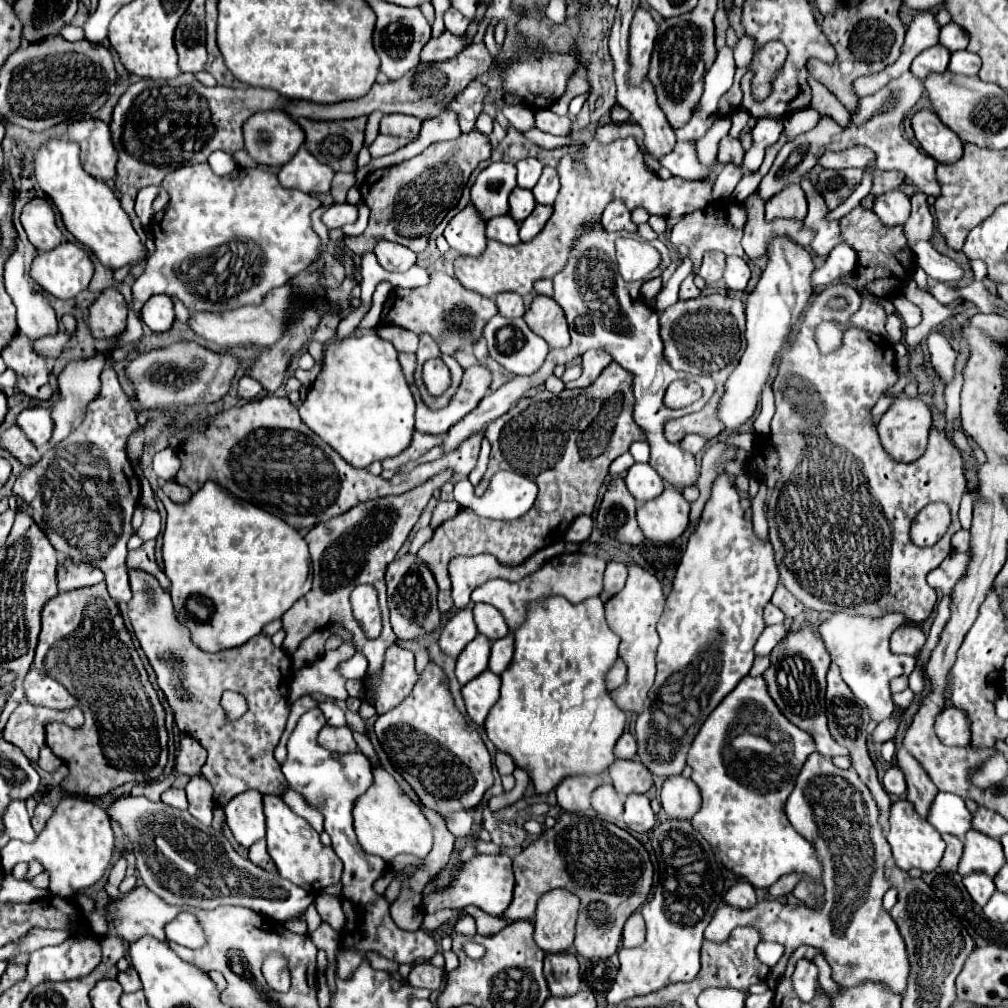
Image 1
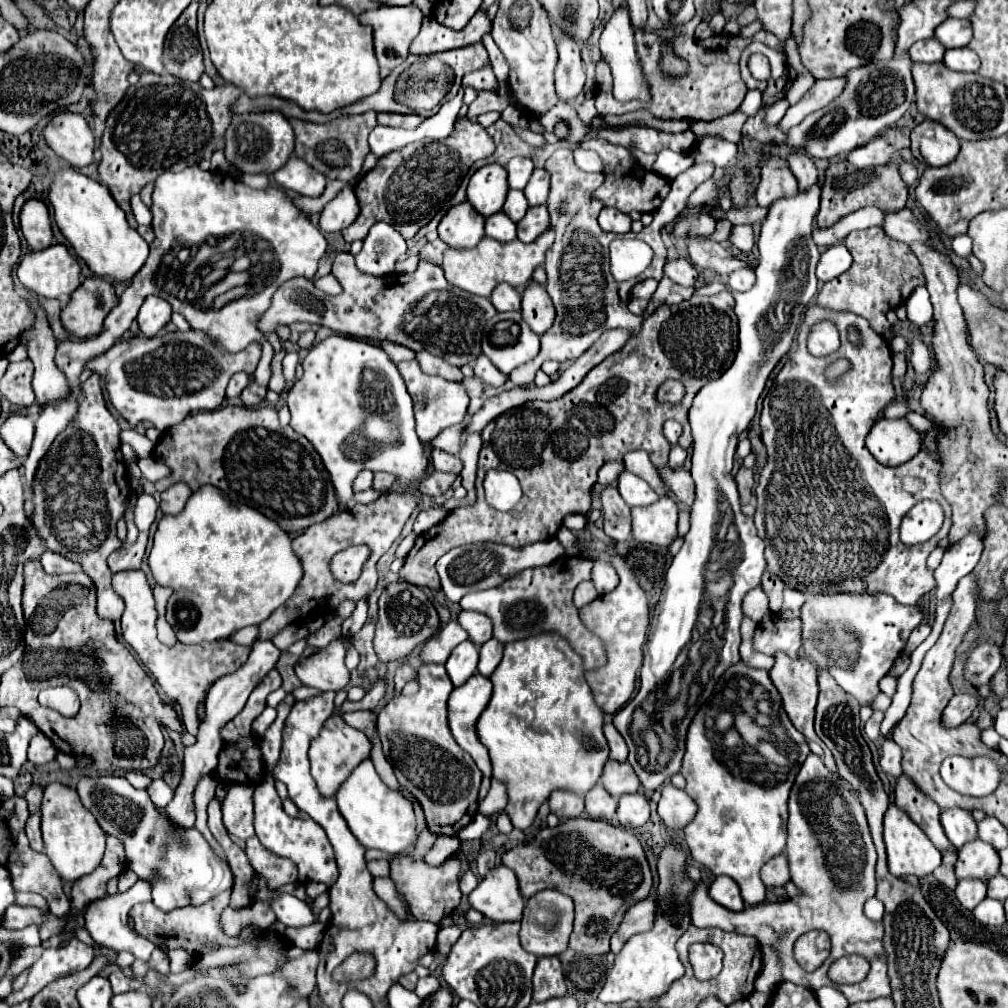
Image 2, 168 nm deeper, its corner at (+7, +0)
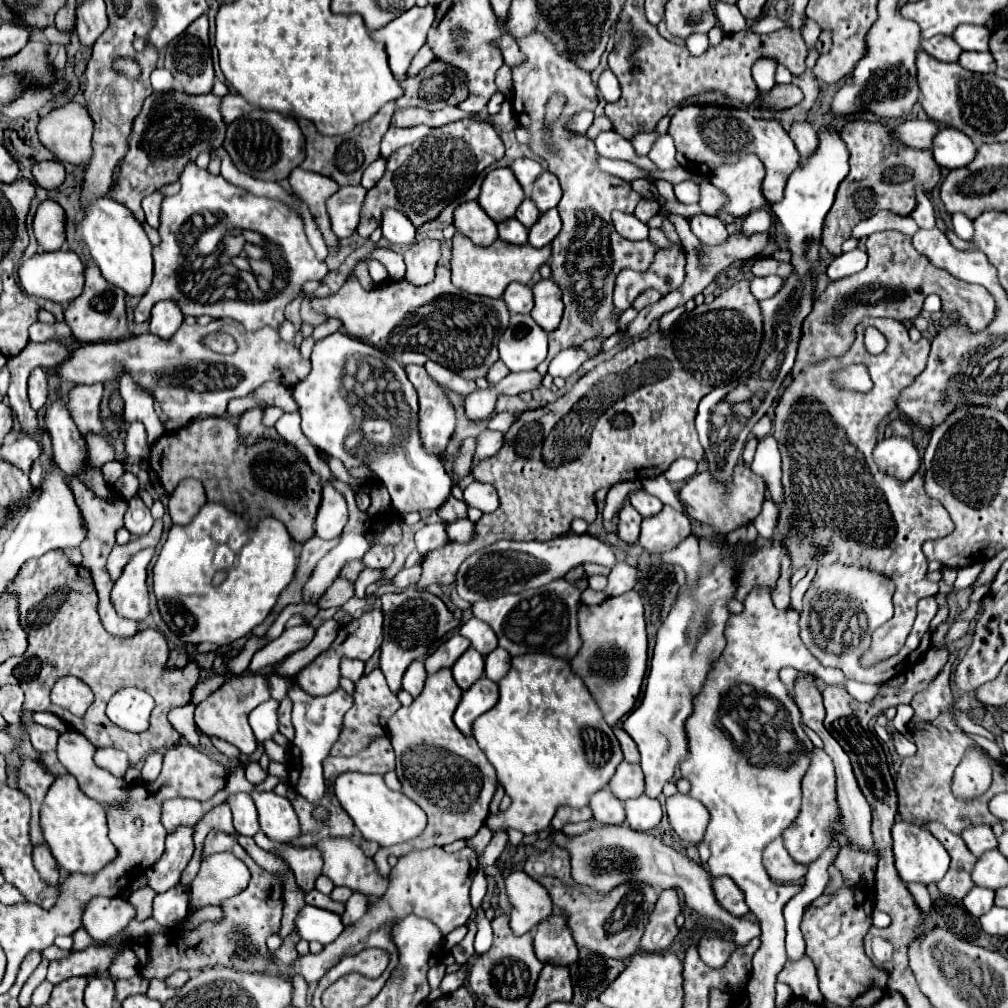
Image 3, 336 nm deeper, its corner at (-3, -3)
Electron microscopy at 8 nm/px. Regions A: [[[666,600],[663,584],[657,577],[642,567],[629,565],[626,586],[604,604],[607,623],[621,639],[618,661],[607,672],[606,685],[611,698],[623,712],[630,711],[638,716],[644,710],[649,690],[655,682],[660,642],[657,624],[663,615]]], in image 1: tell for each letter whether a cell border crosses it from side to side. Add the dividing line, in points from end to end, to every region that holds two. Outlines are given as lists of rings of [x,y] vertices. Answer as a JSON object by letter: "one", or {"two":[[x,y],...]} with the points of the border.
{"A":{"two":[[618,658],[624,662],[626,678],[624,683],[611,693]]}}

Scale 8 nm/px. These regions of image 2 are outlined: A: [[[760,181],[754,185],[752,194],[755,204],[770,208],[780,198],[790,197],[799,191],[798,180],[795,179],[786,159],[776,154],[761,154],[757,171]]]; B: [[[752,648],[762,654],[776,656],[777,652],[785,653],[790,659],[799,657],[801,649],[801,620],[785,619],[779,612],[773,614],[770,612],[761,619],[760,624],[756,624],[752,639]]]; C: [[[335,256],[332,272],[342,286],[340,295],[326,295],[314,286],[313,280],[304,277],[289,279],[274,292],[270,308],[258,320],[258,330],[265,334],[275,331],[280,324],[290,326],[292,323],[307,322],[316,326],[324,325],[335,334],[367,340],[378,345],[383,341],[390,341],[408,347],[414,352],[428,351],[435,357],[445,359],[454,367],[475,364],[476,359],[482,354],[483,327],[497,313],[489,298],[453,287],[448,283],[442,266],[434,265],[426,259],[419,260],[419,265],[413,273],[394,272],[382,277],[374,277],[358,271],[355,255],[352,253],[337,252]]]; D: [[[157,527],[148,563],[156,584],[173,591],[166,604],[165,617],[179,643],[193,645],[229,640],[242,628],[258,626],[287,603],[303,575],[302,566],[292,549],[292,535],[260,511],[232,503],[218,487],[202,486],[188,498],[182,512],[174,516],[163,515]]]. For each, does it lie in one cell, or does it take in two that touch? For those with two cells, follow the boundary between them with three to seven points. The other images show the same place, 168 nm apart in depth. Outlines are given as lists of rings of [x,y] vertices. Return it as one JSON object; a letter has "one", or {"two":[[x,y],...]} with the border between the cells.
{"A":"one","B":"one","C":"one","D":"one"}

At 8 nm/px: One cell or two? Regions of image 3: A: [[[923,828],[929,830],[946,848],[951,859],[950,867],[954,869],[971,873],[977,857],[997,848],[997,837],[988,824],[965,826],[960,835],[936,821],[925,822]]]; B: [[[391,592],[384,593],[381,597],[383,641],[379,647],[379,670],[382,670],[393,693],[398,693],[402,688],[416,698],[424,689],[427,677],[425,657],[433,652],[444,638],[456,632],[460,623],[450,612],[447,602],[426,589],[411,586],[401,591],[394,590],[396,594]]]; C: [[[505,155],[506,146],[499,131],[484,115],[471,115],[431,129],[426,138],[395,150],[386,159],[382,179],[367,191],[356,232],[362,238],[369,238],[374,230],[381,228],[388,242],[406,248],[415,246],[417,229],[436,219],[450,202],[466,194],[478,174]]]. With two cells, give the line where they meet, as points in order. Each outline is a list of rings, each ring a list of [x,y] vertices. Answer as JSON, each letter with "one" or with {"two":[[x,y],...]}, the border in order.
{"A":{"two":[[959,835],[969,850],[977,856]]},"B":{"two":[[423,660],[421,658],[415,659],[407,666],[402,675],[402,687]]},"C":{"two":[[381,227],[381,215],[387,209],[393,208],[400,211],[416,229]]}}

